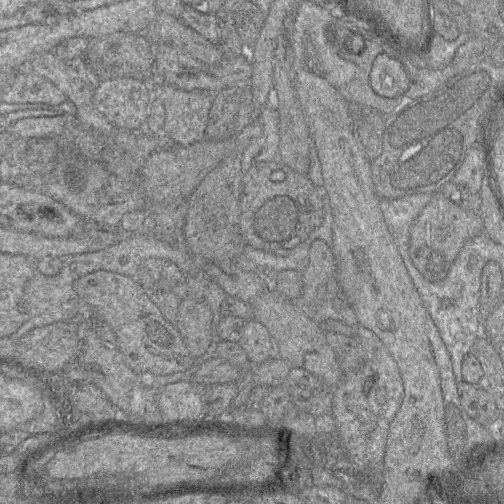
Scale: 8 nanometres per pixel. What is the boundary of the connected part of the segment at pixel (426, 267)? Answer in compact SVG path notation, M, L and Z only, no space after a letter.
M439 191L432 193L428 204L410 228L409 255L418 271L429 282L444 279L464 244L484 232L479 213L461 208Z

